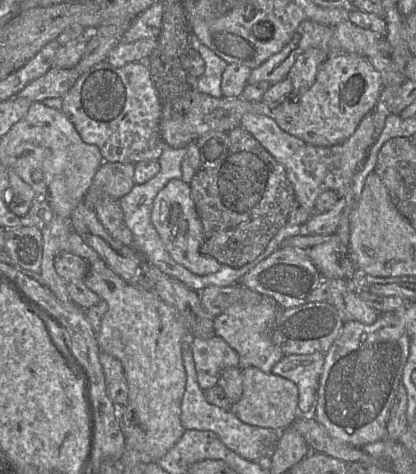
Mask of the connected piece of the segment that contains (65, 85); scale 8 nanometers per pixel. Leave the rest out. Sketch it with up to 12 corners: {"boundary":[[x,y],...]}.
{"boundary":[[50,68],[17,97],[62,98],[80,77],[74,68]]}

